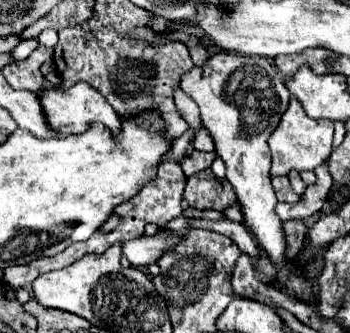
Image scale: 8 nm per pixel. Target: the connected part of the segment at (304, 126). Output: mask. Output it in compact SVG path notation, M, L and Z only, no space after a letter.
M291 98L287 112L281 116L279 126L269 136L269 148L273 156L273 168L271 176L287 176L291 168L303 172L303 170L315 170L321 166L331 150L333 150L333 122L331 120L313 120L305 114L301 102L297 98Z

